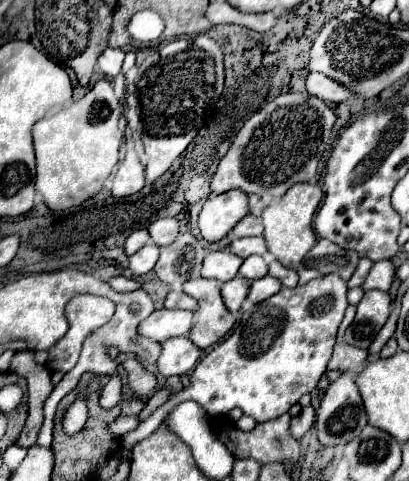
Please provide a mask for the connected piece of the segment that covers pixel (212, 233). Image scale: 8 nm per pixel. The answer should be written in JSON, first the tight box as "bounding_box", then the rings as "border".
{"bounding_box":[200,189,248,241],"border":[[[240,189],[212,195],[200,211],[200,235],[206,241],[220,241],[248,213],[248,195]]]}

